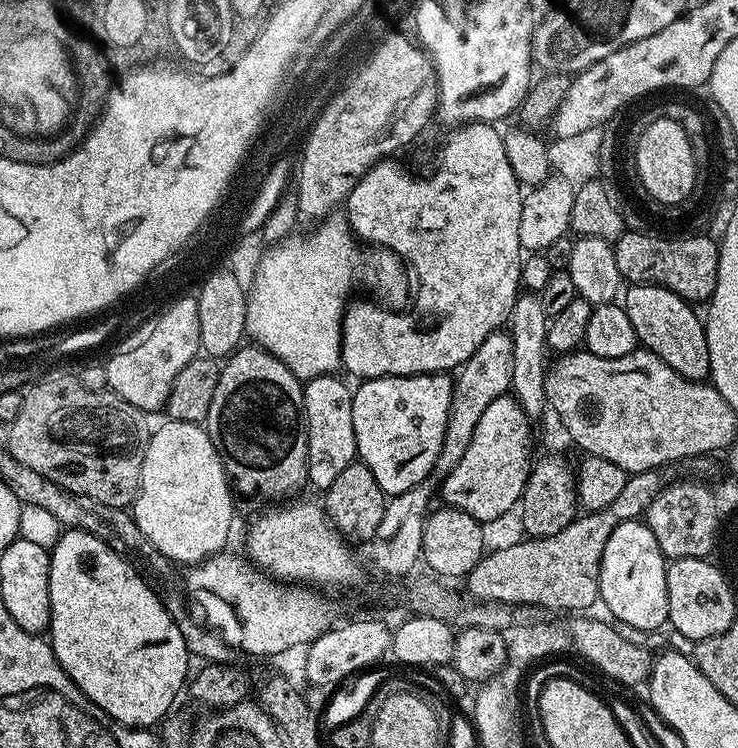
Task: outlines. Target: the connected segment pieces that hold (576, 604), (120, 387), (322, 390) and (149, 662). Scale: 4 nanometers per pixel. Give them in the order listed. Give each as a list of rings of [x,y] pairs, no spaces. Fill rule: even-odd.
[[[659,471],[634,472],[629,475],[622,494],[601,512],[577,515],[558,534],[520,538],[517,544],[485,551],[466,577],[467,595],[476,602],[494,604],[529,604],[532,608],[553,608],[556,612],[580,614],[600,600],[600,567],[610,534],[627,520],[643,517],[650,502],[665,487]]]
[[[184,295],[173,299],[172,304],[164,313],[159,313],[160,321],[148,332],[145,340],[137,342],[133,348],[128,348],[125,352],[116,352],[109,360],[106,360],[104,368],[108,375],[108,388],[121,396],[130,406],[138,406],[145,414],[153,414],[165,407],[168,403],[168,395],[174,386],[174,378],[178,378],[179,372],[186,367],[186,362],[190,362],[195,356],[201,355],[200,351],[200,331],[198,330],[198,302],[195,295]]]
[[[336,374],[315,376],[304,384],[304,420],[308,424],[308,484],[319,490],[327,490],[330,482],[334,482],[334,478],[338,478],[338,474],[342,474],[342,470],[357,459],[352,417],[353,389],[347,388],[338,377]]]
[[[69,528],[61,531],[58,542],[50,549],[50,555],[52,557],[50,562],[50,610],[52,611],[50,643],[62,670],[66,670],[66,674],[78,686],[78,690],[82,690],[82,694],[86,694],[86,698],[90,698],[90,702],[94,702],[102,710],[106,710],[106,714],[110,714],[110,718],[114,718],[119,724],[125,724],[127,728],[142,728],[145,730],[159,725],[173,711],[172,703],[175,702],[176,695],[179,692],[183,693],[185,691],[186,681],[190,676],[190,668],[188,672],[190,653],[186,642],[182,638],[182,630],[178,630],[174,618],[164,608],[163,602],[154,594],[151,586],[139,576],[135,566],[129,564],[123,556],[118,555],[110,546],[106,546],[106,542],[102,542],[102,538],[98,538],[89,532],[83,532],[81,528]]]

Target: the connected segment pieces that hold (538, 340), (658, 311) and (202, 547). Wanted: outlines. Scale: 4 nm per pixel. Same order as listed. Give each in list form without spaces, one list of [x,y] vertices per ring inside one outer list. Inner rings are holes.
[[[521,293],[514,304],[514,310],[511,312],[511,318],[508,323],[508,333],[512,339],[512,372],[510,390],[516,400],[527,414],[529,421],[536,422],[536,419],[543,416],[547,411],[547,400],[545,398],[545,374],[548,369],[548,361],[545,356],[548,355],[547,336],[548,336],[548,317],[542,310],[539,297],[535,293]]]
[[[634,284],[623,289],[622,306],[626,310],[626,318],[630,318],[630,326],[634,326],[637,341],[666,362],[670,370],[697,382],[711,377],[710,346],[706,346],[704,321],[699,315],[696,317],[692,309],[695,307],[689,301],[657,284]]]
[[[165,419],[161,428],[152,433],[146,458],[142,462],[142,478],[140,489],[130,505],[130,511],[138,530],[146,534],[146,538],[173,565],[191,566],[225,551],[228,535],[232,532],[232,496],[233,489],[224,467],[220,461],[218,450],[214,450],[214,442],[210,442],[207,431],[201,425],[190,422],[178,422]]]

